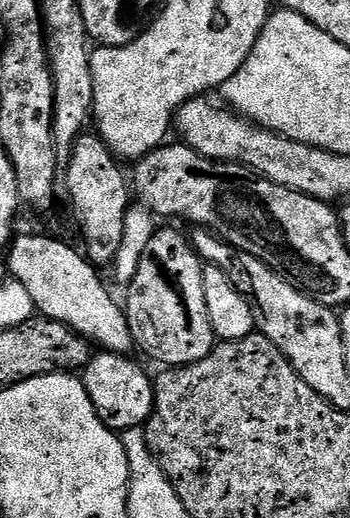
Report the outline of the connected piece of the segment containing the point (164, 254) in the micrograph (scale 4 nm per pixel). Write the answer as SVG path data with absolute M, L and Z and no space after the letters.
M162 228L146 241L146 249L137 257L138 269L130 284L130 297L124 300L126 317L139 349L143 348L156 363L166 368L183 368L208 354L216 343L212 318L208 316L208 302L204 298L204 261L194 249L191 237L174 228Z

